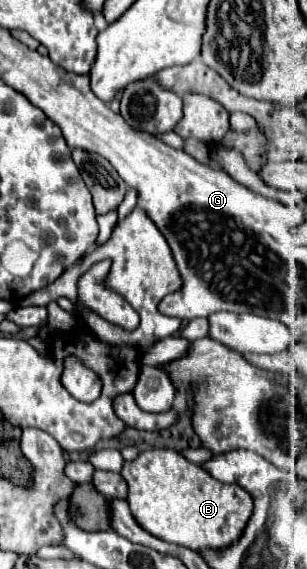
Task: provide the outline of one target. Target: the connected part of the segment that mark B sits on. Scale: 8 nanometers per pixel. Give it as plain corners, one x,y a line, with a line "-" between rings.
150,449
140,453
132,461
124,461
122,477
128,481
128,505
138,525
166,543
182,545
194,551
206,547
208,549
228,547
238,539
238,535
246,527
246,521
252,515
252,497
246,489
242,489
240,485
226,485
216,481
200,465
190,463
174,449

